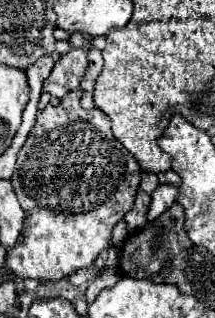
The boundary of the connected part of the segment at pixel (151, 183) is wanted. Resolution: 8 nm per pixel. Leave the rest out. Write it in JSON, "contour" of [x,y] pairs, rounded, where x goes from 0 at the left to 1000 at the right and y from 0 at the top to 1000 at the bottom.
{"contour":[[[660,541],[660,566],[651,566],[651,597],[670,597],[679,610],[707,610],[735,585],[735,553],[716,541]]]}

